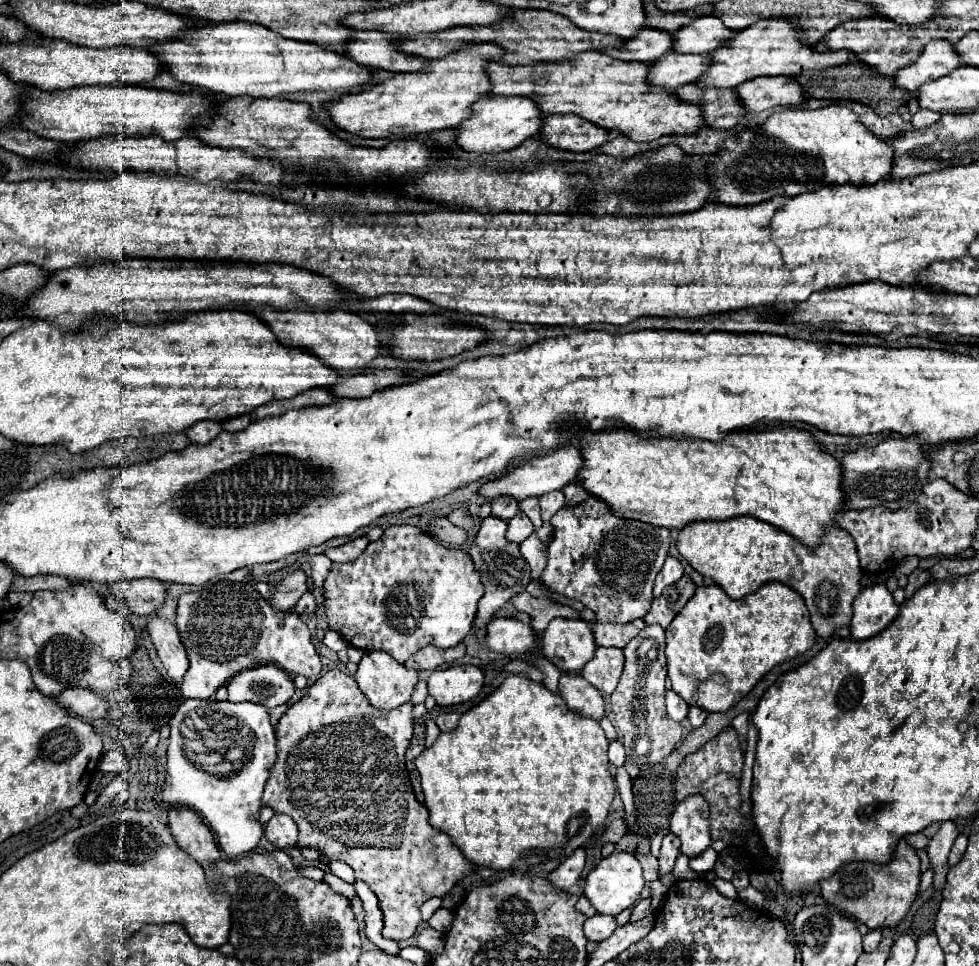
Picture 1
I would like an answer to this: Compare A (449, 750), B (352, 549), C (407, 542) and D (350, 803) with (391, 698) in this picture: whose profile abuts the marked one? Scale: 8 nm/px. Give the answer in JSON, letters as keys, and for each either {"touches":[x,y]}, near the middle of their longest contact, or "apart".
{"A":"apart","B":"apart","C":{"touches":[387,653]},"D":{"touches":[371,703]}}

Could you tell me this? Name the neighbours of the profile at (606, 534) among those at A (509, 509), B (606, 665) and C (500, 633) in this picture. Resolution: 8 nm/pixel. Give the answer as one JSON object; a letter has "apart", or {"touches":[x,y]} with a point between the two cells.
{"A":"apart","B":"apart","C":"apart"}

